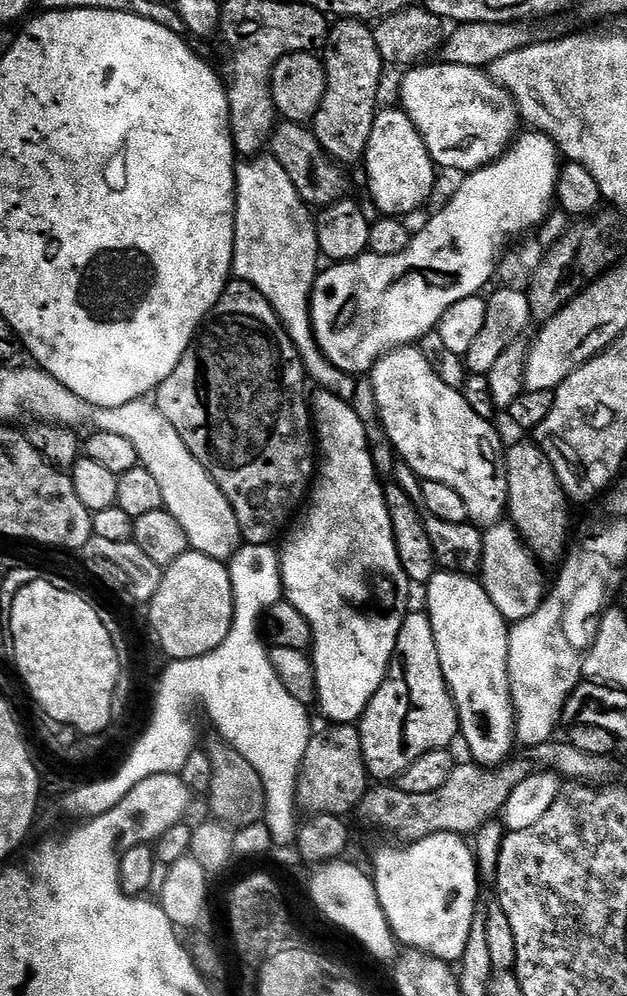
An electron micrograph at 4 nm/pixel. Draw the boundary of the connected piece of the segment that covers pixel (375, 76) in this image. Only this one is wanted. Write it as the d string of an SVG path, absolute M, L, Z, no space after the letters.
M340 18L329 27L326 37L328 49L322 52L324 69L328 75L326 94L322 98L319 110L314 117L316 141L324 147L325 152L341 165L358 165L365 159L367 144L370 142L370 130L374 130L374 118L378 111L376 99L380 96L380 79L384 76L386 65L378 50L376 33L371 27L367 28L365 21L360 18Z

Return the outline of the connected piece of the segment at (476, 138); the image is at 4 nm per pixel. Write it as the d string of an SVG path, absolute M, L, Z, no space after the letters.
M439 63L405 71L408 73L400 84L399 107L422 134L435 165L453 168L459 174L477 172L507 153L518 135L516 127L522 124L520 111L512 95L484 68Z

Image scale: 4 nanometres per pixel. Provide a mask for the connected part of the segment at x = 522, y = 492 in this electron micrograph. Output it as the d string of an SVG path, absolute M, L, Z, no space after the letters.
M536 442L531 443L507 445L507 511L510 513L511 523L520 532L521 539L534 553L537 561L556 559L559 561L570 544L570 541L568 542L568 531L572 528L572 516L568 513L570 500L560 484L557 469L554 466L552 468L547 454L540 449L541 445Z

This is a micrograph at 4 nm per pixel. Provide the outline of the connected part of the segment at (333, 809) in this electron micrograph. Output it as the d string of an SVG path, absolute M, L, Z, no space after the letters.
M329 723L315 733L308 744L301 764L296 795L301 805L308 804L308 812L328 813L341 818L357 807L369 791L370 777L364 766L364 751L360 729L355 723Z

